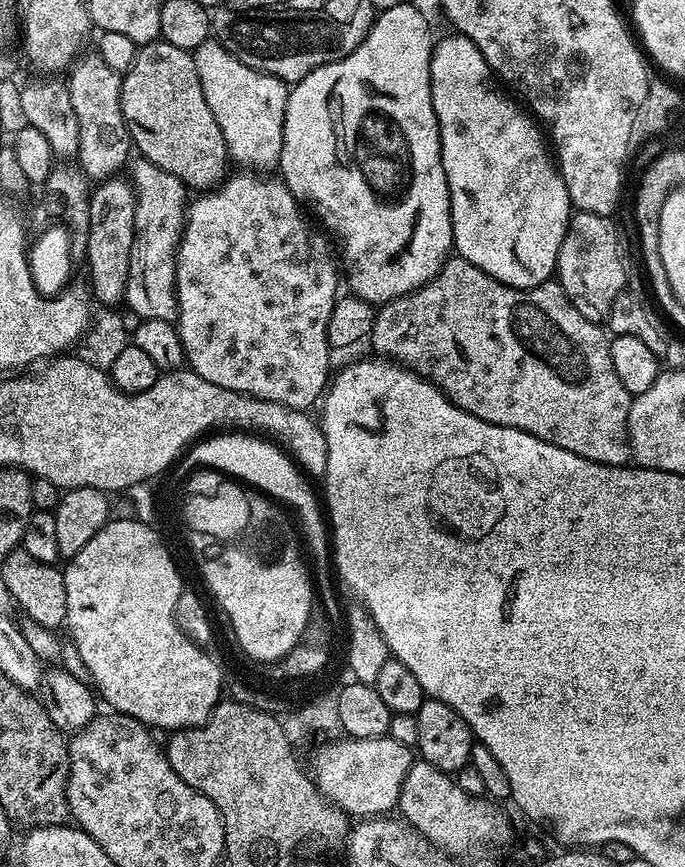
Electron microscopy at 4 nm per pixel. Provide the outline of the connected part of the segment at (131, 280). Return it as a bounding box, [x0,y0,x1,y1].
[124,158,190,321]

